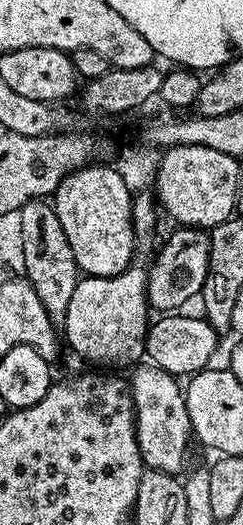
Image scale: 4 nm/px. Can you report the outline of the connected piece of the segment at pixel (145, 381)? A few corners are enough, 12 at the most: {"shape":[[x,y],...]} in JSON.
{"shape":[[129,374],[147,470],[181,474],[192,430],[179,378]]}

